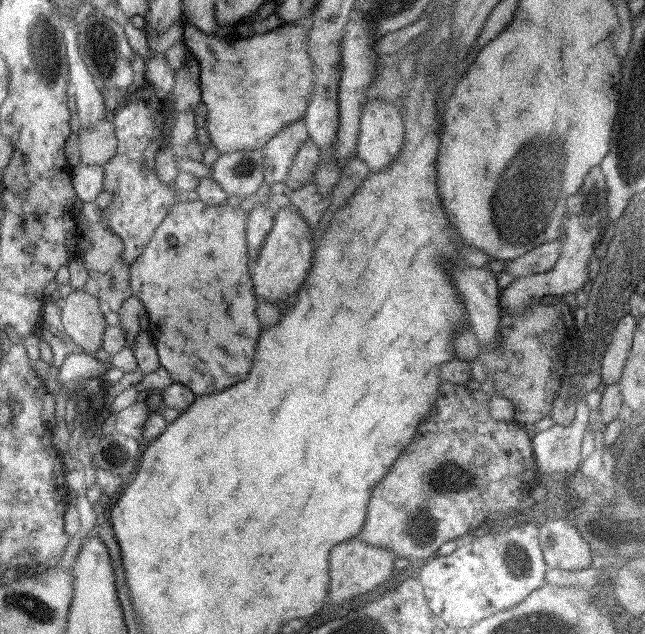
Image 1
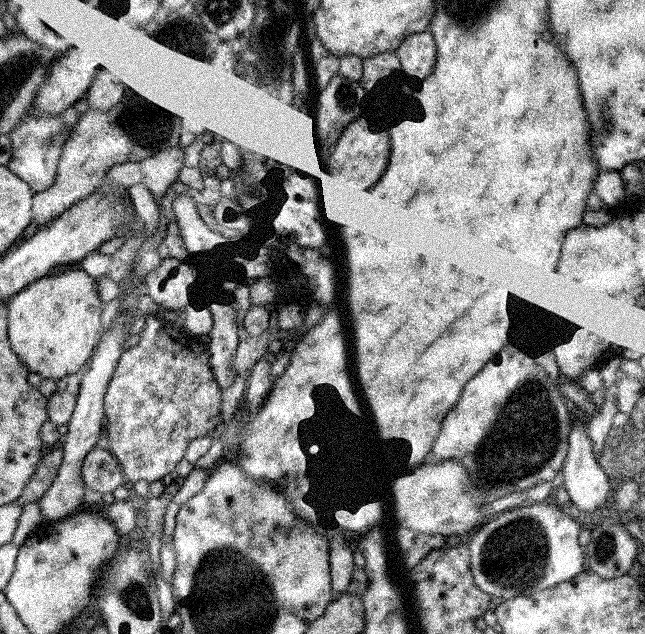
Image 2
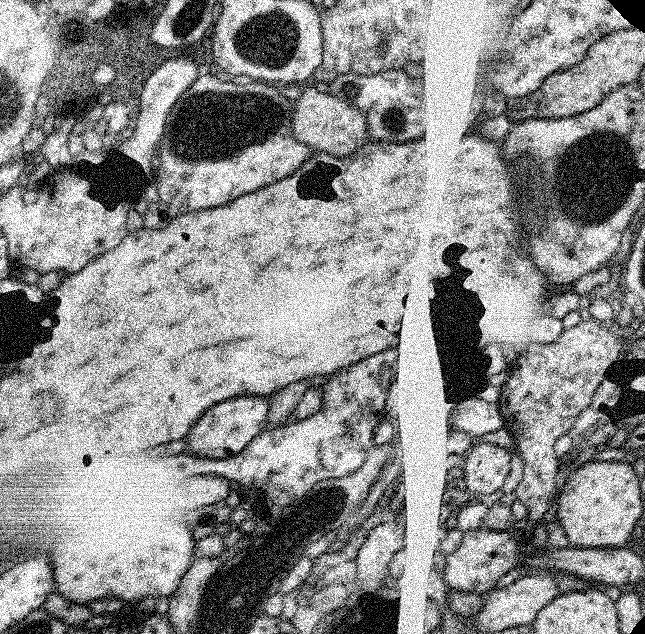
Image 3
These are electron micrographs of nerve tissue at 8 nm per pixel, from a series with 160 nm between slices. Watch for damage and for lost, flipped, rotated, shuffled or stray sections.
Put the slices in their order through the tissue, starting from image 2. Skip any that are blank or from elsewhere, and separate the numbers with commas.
2, 3, 1

